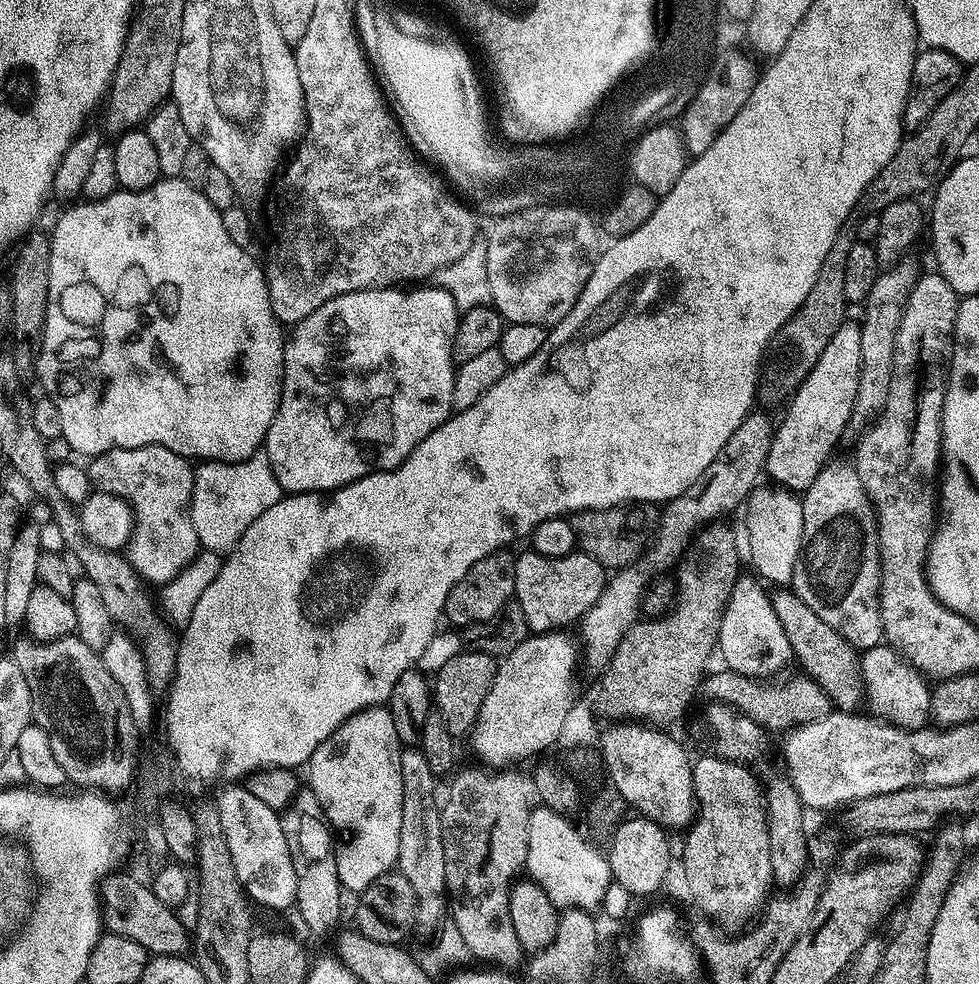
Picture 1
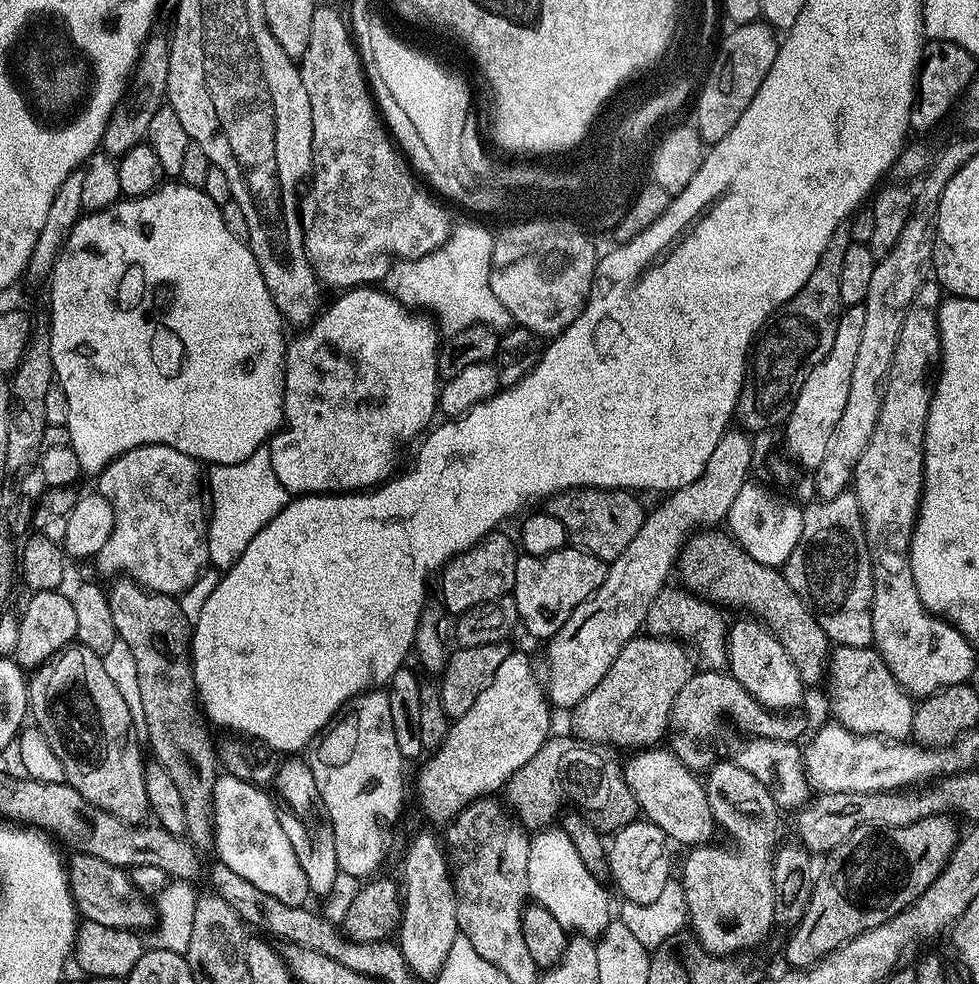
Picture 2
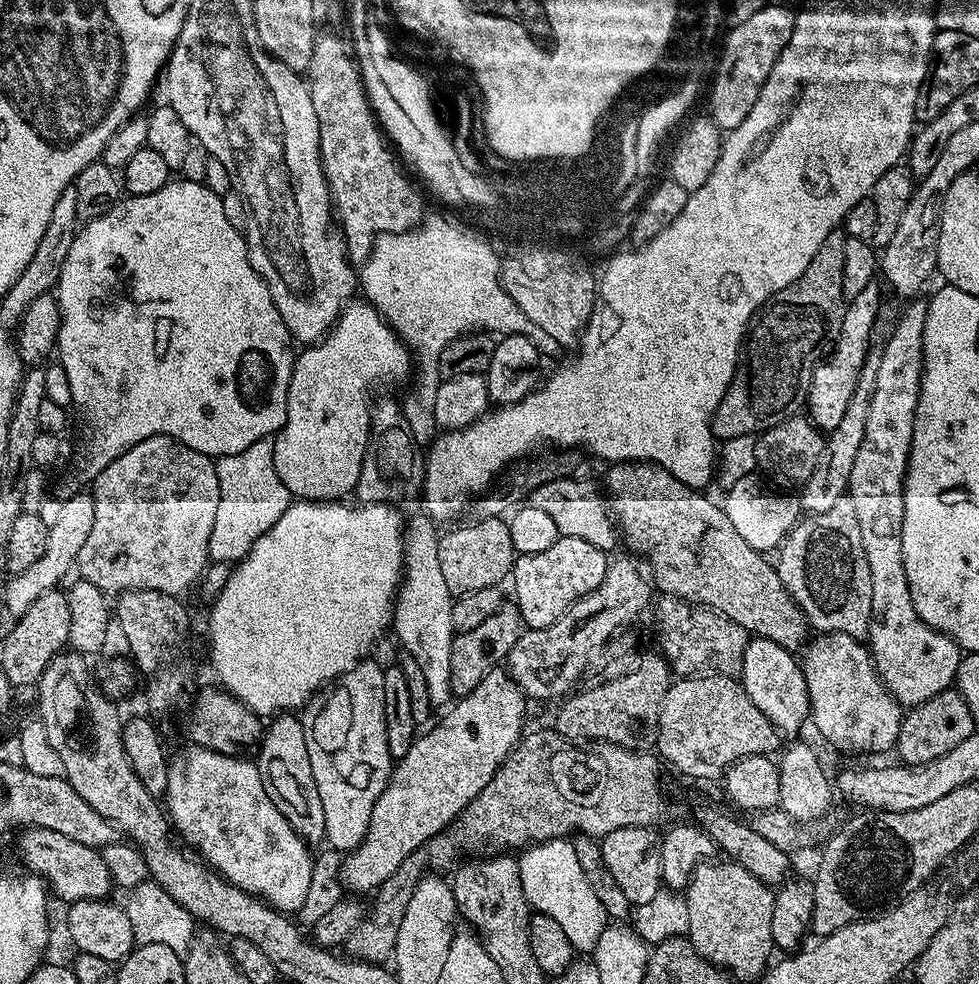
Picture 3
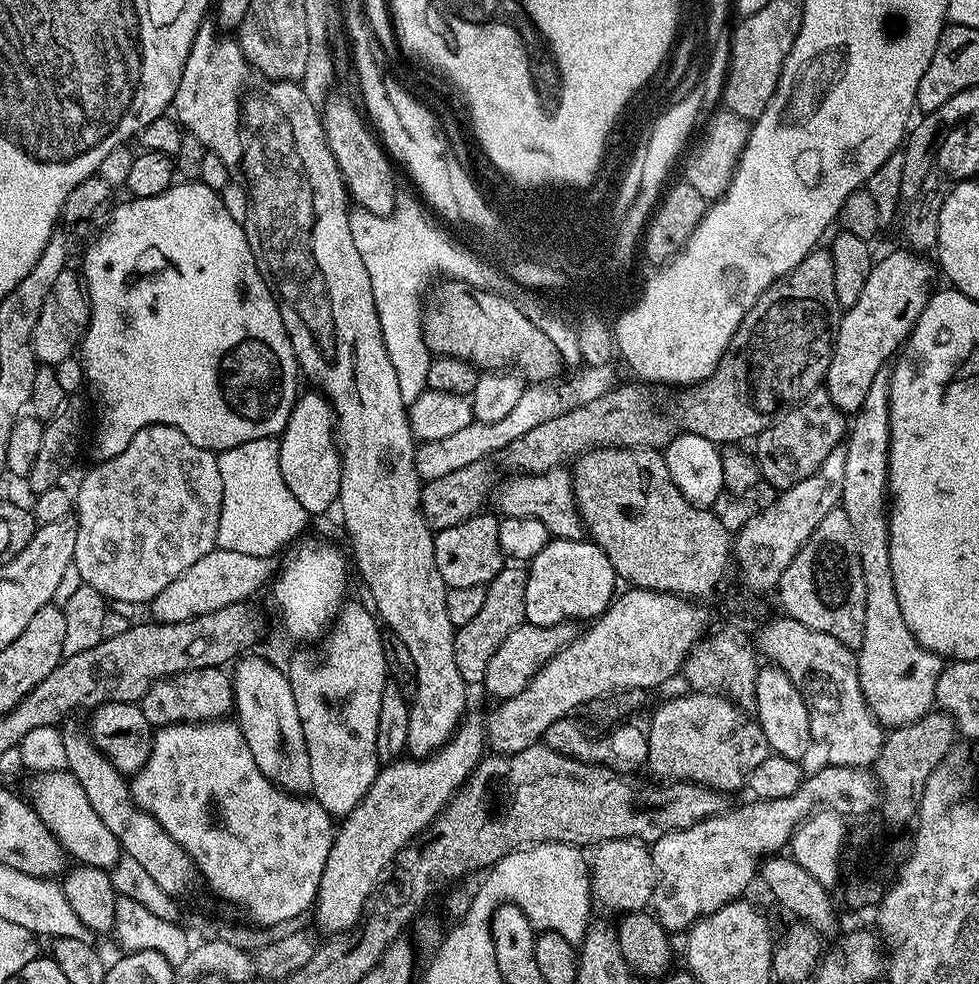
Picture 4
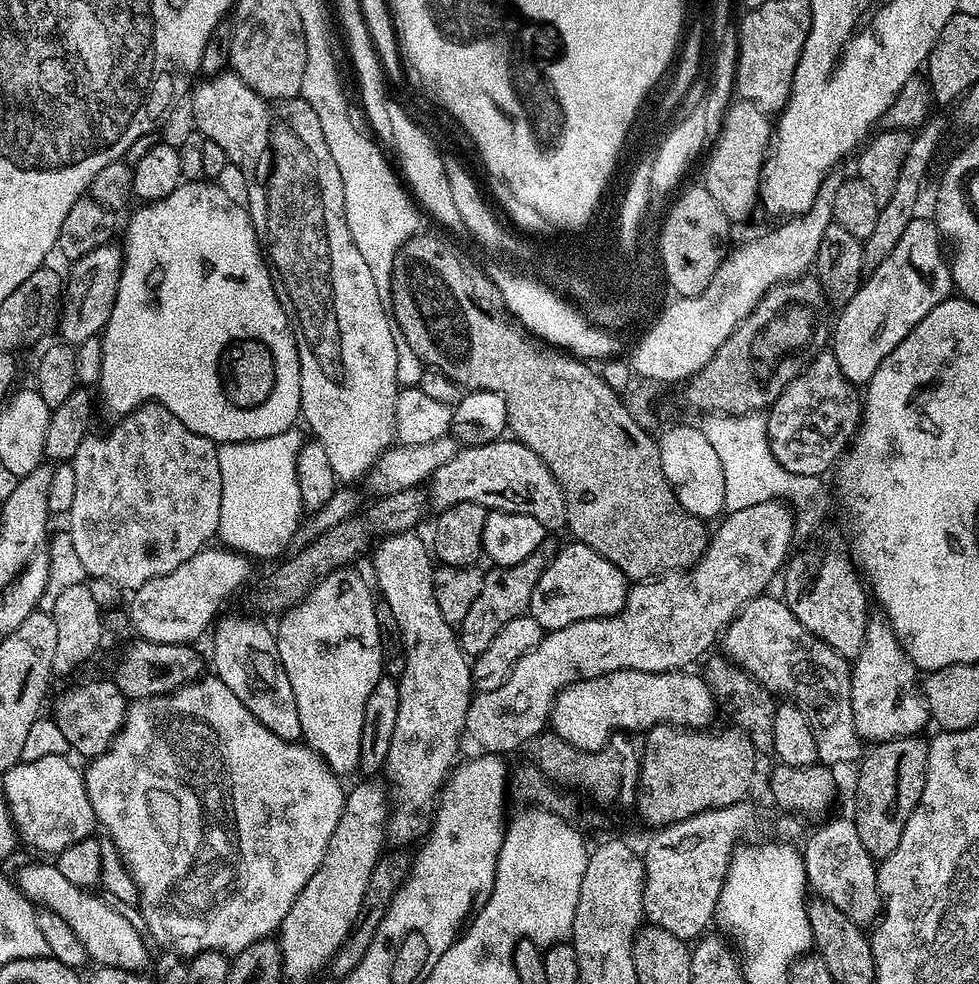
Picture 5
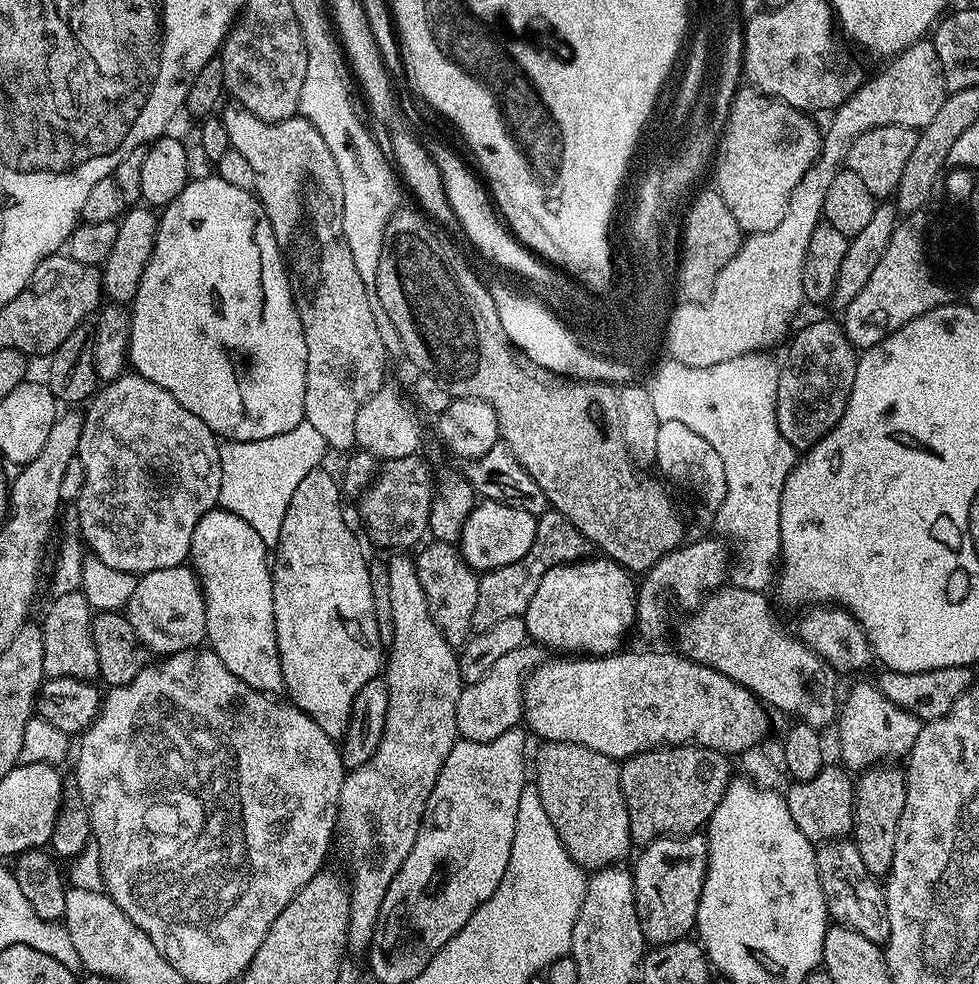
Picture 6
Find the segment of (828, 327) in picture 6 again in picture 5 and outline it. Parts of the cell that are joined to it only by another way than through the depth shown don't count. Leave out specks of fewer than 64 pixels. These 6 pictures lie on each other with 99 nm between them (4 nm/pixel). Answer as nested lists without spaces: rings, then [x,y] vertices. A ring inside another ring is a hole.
[[[821,350],[788,383],[786,390],[778,394],[771,408],[767,409],[766,417],[769,448],[777,462],[792,474],[823,477],[826,473],[824,471],[832,463],[835,465],[845,455],[849,445],[853,443],[862,419],[862,396],[857,385],[849,382],[846,374],[842,374],[842,368],[838,366],[838,358],[834,358],[832,351]]]

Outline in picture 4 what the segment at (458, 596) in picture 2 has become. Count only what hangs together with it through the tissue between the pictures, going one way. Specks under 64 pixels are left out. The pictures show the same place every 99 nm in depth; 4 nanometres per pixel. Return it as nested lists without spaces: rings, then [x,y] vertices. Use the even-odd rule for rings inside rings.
[[[477,514],[458,526],[439,529],[435,533],[434,562],[438,562],[438,574],[448,588],[458,586],[487,586],[506,567],[506,557],[498,542],[500,520],[497,517]]]

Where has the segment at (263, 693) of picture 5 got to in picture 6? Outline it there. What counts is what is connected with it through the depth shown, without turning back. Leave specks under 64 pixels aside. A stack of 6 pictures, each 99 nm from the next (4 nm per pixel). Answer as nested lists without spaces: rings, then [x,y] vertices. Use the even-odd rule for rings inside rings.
[[[217,506],[194,526],[188,554],[190,567],[203,589],[207,647],[246,686],[265,694],[280,694],[284,692],[284,679],[276,645],[269,552],[269,545],[258,538],[241,513],[239,516]]]

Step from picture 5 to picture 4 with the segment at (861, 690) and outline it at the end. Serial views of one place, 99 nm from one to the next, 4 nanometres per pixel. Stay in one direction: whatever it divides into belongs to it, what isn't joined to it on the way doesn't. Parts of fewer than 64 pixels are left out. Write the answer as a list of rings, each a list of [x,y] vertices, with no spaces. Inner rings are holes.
[[[887,371],[879,372],[874,382],[870,382],[870,390],[862,406],[851,417],[850,431],[846,436],[846,478],[842,482],[839,507],[843,508],[846,518],[850,518],[850,530],[862,562],[862,582],[866,582],[866,630],[862,630],[862,646],[856,652],[858,682],[876,721],[891,730],[918,722],[918,718],[933,711],[938,678],[945,661],[926,650],[926,646],[919,644],[914,634],[910,634],[910,626],[906,626],[906,618],[902,618],[902,606],[898,606],[898,594],[894,594],[894,578],[890,574],[888,451],[892,435],[889,379]]]

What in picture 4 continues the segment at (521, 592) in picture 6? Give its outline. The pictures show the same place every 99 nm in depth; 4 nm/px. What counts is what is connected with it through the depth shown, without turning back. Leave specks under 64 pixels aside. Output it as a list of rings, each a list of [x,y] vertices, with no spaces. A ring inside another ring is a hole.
[[[504,567],[486,586],[486,602],[482,602],[482,610],[478,610],[478,614],[472,621],[466,622],[466,626],[456,629],[454,663],[458,665],[458,674],[462,674],[465,684],[483,685],[486,666],[490,658],[494,658],[494,650],[506,642],[506,634],[510,634],[510,630],[525,623],[527,577],[523,567]]]

